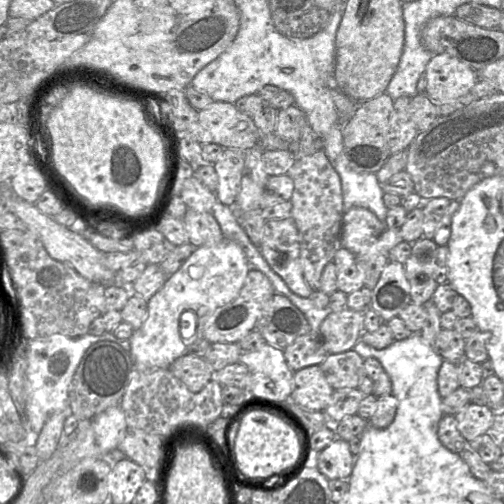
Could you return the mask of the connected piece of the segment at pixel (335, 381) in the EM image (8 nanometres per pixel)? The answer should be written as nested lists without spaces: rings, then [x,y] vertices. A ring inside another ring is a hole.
[[[354,350],[328,354],[320,367],[334,390],[358,388],[365,373],[364,359]]]

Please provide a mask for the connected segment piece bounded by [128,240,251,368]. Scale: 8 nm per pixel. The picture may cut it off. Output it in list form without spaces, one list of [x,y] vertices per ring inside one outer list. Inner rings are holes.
[[[224,240],[215,246],[197,247],[181,268],[168,276],[161,289],[148,300],[147,317],[128,340],[135,368],[169,368],[177,358],[189,353],[204,338],[205,329],[214,312],[238,297],[250,269],[243,250],[231,240]]]

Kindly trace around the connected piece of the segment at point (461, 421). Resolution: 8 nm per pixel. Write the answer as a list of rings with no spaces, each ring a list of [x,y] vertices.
[[[470,403],[455,418],[459,432],[471,443],[475,438],[490,433],[494,416],[495,412],[489,406]]]

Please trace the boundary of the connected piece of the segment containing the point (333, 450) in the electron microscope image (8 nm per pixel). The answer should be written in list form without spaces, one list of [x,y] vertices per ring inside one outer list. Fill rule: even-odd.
[[[336,438],[318,453],[316,462],[317,469],[328,480],[348,479],[354,468],[355,456],[347,440]]]

